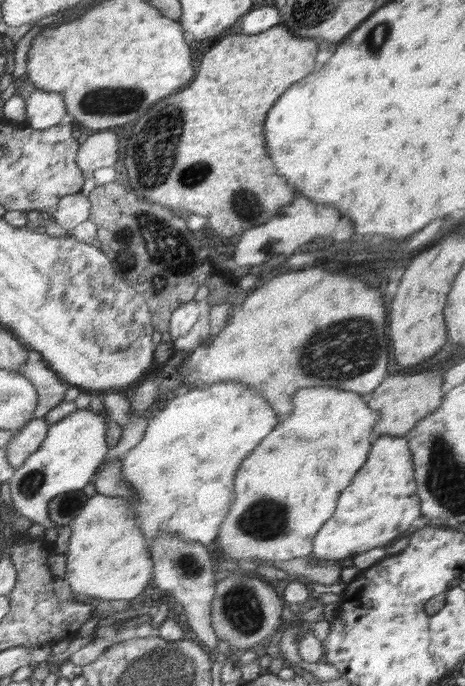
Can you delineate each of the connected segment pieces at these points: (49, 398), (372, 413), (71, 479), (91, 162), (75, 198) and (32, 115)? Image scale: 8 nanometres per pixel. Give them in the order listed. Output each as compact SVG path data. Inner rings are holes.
M43 359L23 364L18 370L24 376L31 378L39 390L40 405L34 413L35 419L46 418L48 413L52 413L52 410L63 404L72 384L58 374L50 363Z
M320 386L320 388L304 388L296 394L296 414L290 414L284 422L280 422L280 426L276 426L276 430L272 430L272 434L268 434L268 438L264 438L264 442L260 442L260 450L256 450L256 454L252 454L252 458L248 458L248 462L244 462L244 470L240 470L240 478L236 478L236 494L240 494L240 498L236 498L236 506L232 506L232 518L228 518L228 522L224 522L224 530L220 531L220 542L214 545L219 546L218 554L224 554L226 558L236 560L237 562L254 560L266 560L274 562L274 560L294 560L294 558L307 557L312 552L316 532L322 528L324 522L330 520L330 516L334 514L336 508L336 500L340 496L340 492L346 489L346 486L352 482L352 478L356 476L356 472L366 464L368 452L374 443L373 435L374 426L380 420L380 414L371 407L366 406L366 402L362 400L360 394L356 392L348 392L348 390L336 390L336 388L328 388L328 386ZM314 520L318 520L318 530L314 530Z
M91 408L79 410L51 426L42 448L22 468L17 469L10 481L18 512L46 528L59 528L57 522L51 519L50 505L59 494L82 490L96 480L112 449L107 439L108 429L106 416Z
M106 130L90 136L82 144L78 155L78 164L85 171L95 171L101 168L113 167L120 156L120 138L116 132Z
M82 193L65 196L60 208L54 212L55 221L72 232L80 224L91 219L93 202Z
M36 87L27 103L28 122L38 130L48 130L60 125L69 113L65 96L61 92Z

